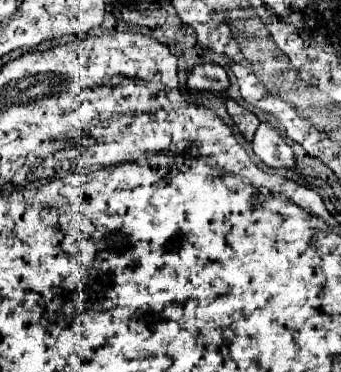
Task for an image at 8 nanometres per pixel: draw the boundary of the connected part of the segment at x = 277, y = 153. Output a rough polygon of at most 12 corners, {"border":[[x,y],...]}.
{"border":[[261,123],[253,153],[269,167],[295,169],[293,149]]}

